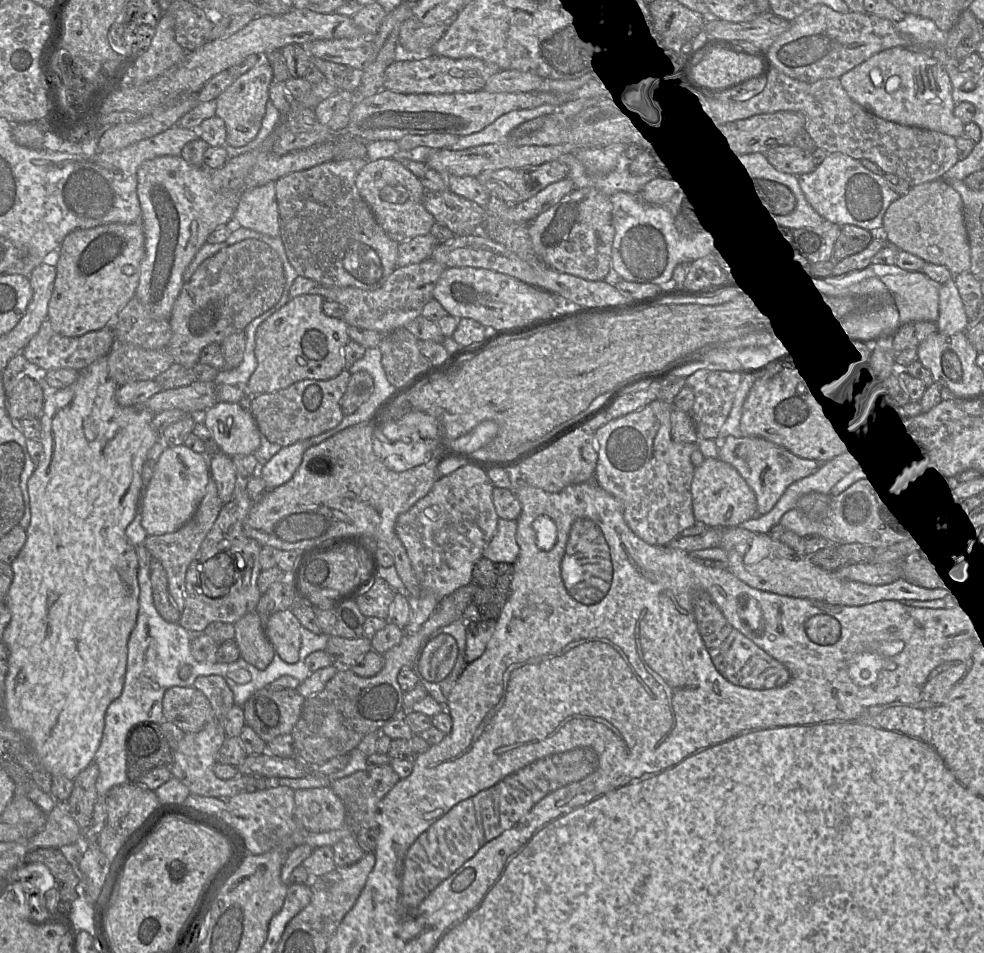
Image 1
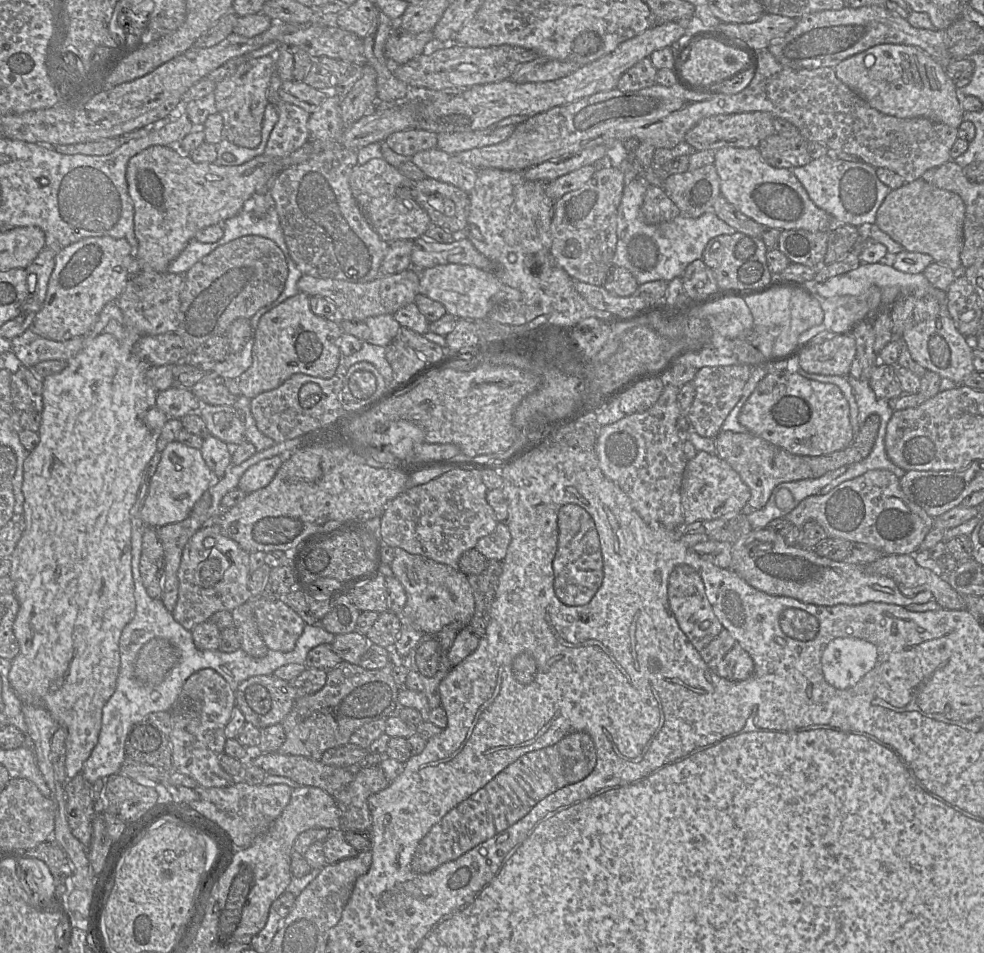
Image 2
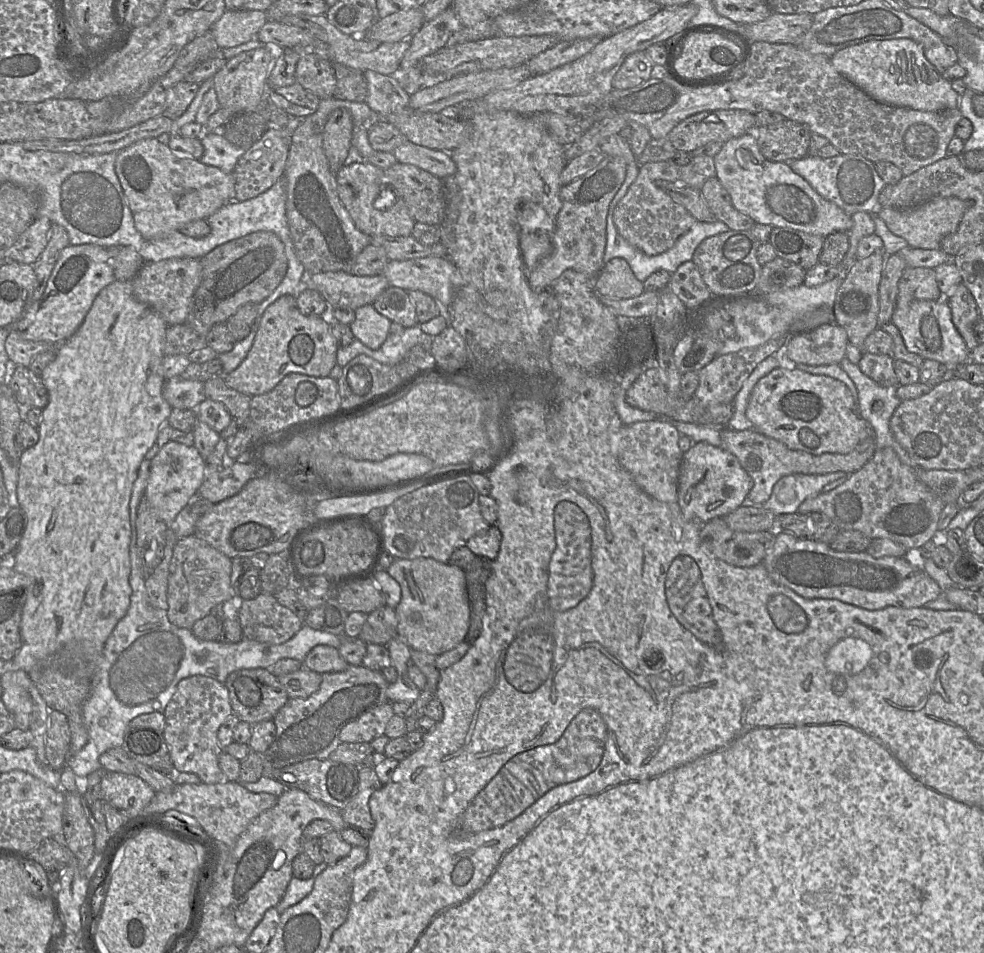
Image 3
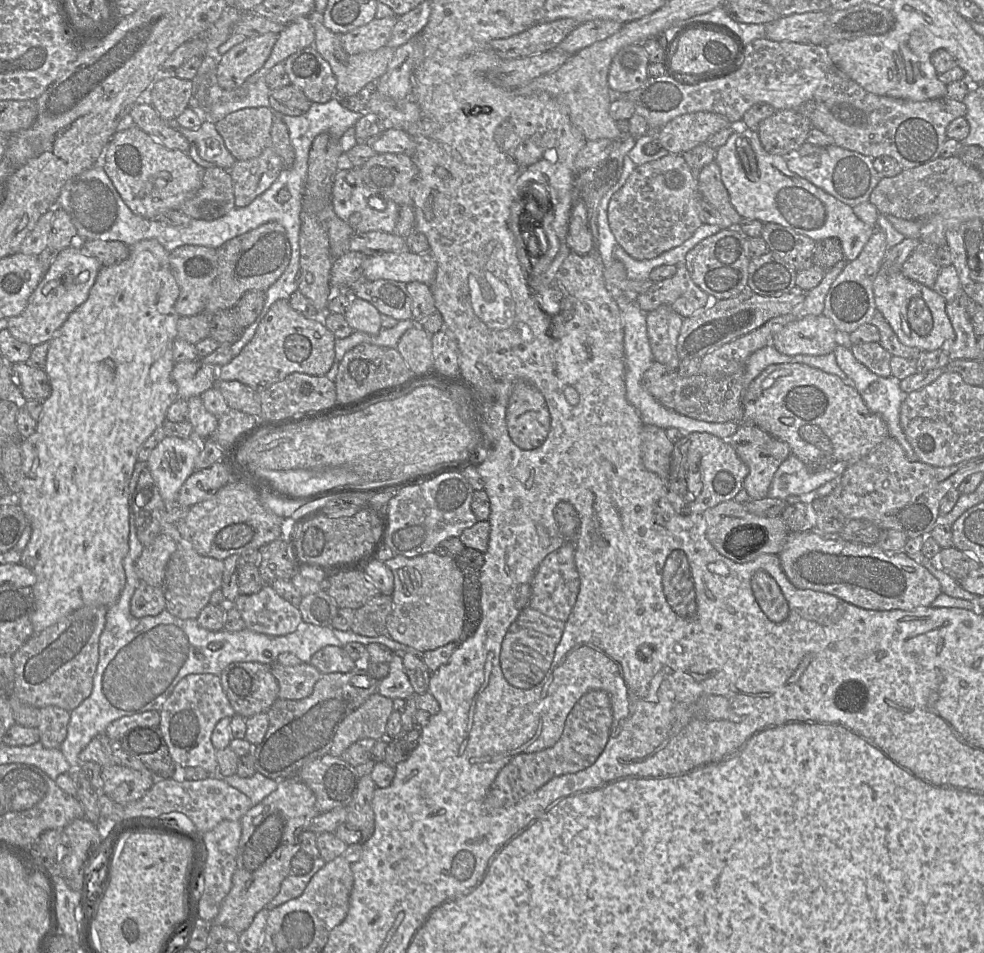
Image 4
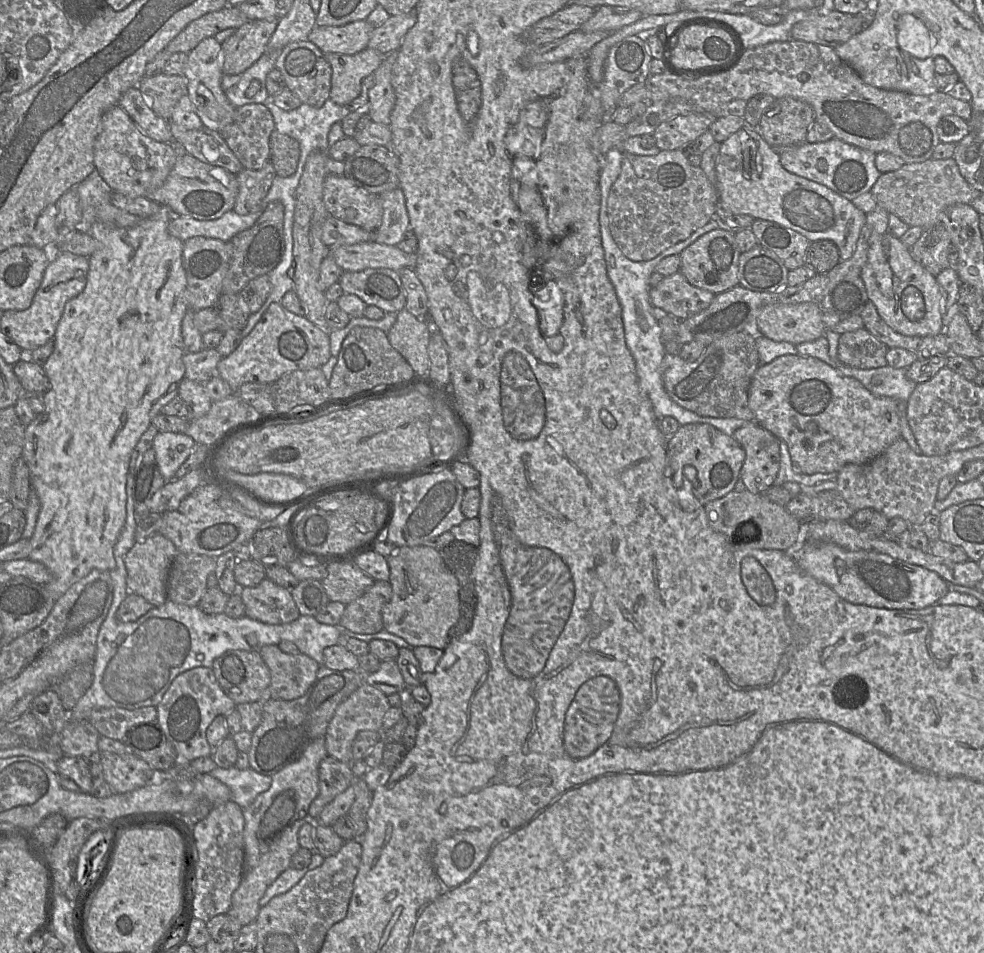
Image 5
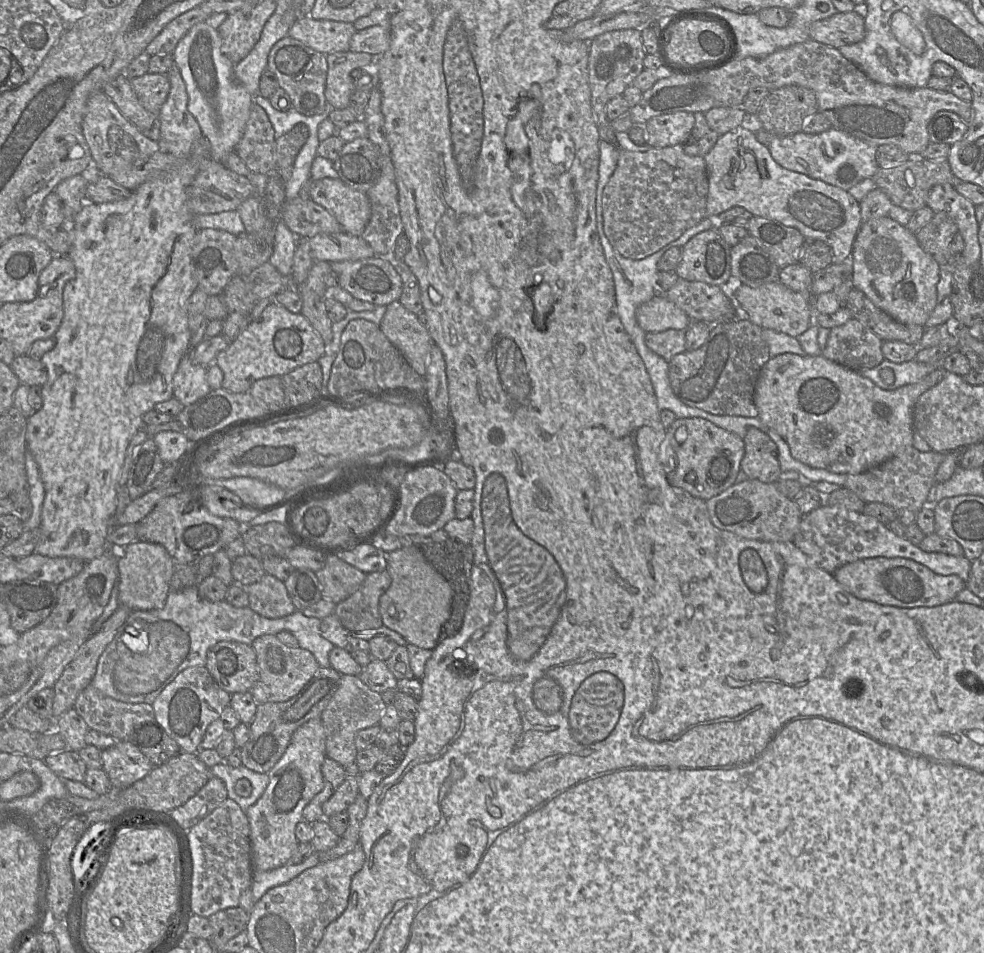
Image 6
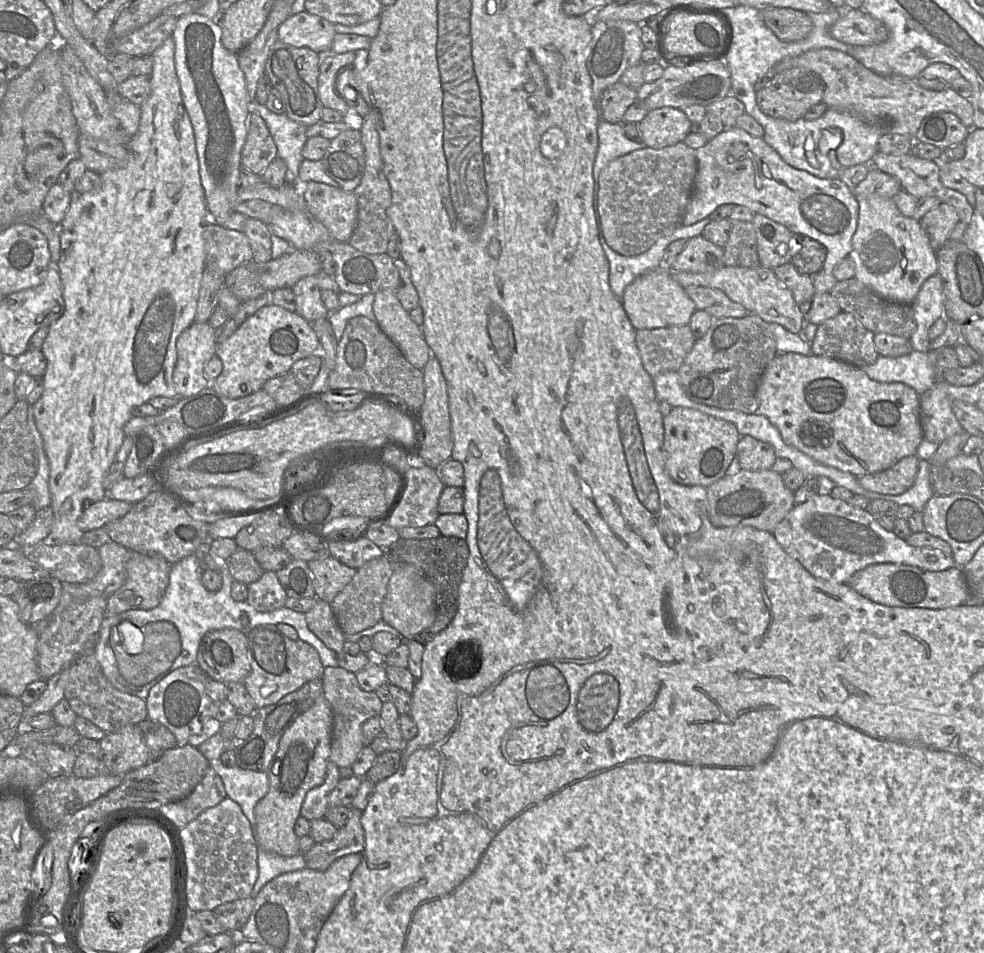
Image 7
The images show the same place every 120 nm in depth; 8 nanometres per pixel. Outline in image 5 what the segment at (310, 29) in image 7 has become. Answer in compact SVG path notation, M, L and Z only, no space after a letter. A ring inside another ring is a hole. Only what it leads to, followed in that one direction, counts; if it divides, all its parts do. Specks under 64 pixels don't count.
M366 20L342 26L316 26L307 40L314 43L324 54L352 55L368 47L374 28Z

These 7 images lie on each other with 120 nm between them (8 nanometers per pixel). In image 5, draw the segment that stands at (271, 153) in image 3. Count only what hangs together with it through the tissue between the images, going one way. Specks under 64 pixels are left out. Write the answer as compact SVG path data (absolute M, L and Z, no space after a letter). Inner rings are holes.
M269 161L260 170L243 168L236 176L238 195L233 210L239 215L246 215L258 209L276 177L276 172Z

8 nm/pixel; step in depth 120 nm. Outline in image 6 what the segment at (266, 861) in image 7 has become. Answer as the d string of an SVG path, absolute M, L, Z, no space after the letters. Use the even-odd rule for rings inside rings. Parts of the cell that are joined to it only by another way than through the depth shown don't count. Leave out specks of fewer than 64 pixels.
M313 852L306 860L298 864L286 864L273 870L253 869L251 889L256 903L269 889L285 884L303 871L319 864L319 852Z

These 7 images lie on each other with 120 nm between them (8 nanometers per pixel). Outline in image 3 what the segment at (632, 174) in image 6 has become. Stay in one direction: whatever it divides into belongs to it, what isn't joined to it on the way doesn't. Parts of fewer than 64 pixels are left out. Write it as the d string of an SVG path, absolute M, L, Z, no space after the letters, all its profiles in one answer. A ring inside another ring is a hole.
M672 160L649 162L639 165L639 173L626 195L614 210L614 223L619 234L633 247L654 256L674 246L696 221L680 204L656 186L659 180L676 182L680 178L680 168Z

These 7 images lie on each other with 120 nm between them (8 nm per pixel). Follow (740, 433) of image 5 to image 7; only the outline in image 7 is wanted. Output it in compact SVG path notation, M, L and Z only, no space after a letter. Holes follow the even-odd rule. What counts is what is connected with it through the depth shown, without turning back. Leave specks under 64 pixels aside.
M741 436L736 450L740 467L748 471L772 469L776 460L774 448L752 436Z

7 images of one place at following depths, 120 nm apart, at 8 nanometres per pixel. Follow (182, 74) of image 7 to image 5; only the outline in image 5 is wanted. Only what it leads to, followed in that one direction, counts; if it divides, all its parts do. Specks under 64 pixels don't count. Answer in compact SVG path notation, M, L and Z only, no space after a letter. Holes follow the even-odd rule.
M214 37L203 39L187 54L183 75L188 80L188 95L194 112L200 117L203 125L210 130L220 132L233 121L235 107L229 102L221 88L223 71L221 69L222 44Z

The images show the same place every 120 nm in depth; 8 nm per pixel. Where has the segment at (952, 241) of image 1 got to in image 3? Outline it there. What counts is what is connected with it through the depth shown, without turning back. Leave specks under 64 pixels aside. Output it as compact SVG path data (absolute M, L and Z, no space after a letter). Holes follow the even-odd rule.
M956 197L934 198L910 208L878 209L878 216L895 235L905 239L911 248L941 249L941 240L955 232L966 211L966 204Z

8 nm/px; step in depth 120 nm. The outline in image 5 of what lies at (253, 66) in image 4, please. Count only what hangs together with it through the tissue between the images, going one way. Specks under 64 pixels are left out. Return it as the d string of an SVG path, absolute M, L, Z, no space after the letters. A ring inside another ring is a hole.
M249 20L222 43L221 69L225 75L238 75L252 66L266 51L278 20Z

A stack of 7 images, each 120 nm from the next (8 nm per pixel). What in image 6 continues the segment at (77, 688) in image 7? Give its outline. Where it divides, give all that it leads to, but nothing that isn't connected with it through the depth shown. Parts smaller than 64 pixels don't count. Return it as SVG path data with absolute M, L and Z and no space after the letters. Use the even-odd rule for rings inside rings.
M89 684L81 691L73 708L84 719L89 728L110 735L116 741L127 740L135 726L154 719L152 704L131 704L115 700Z

